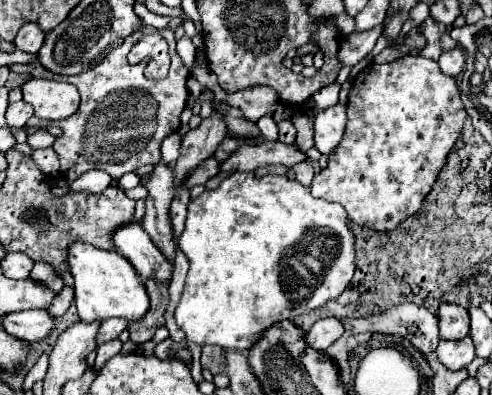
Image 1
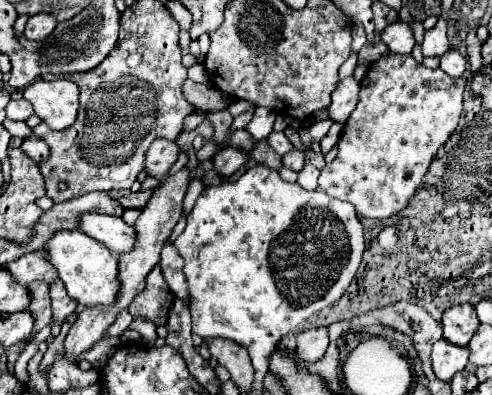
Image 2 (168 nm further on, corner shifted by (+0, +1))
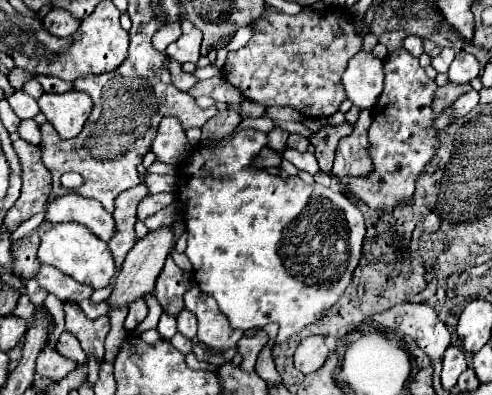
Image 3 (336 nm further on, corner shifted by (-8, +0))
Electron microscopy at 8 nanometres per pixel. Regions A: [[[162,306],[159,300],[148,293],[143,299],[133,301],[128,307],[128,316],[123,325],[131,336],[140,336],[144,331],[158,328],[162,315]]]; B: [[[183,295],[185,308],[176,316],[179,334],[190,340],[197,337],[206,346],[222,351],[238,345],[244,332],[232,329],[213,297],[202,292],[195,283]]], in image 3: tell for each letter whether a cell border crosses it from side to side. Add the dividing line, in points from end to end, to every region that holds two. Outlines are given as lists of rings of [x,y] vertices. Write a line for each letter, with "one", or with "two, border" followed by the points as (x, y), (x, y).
A: two, border (143, 299), (146, 303), (147, 312), (130, 333)
B: two, border (185, 308), (196, 319), (196, 336)

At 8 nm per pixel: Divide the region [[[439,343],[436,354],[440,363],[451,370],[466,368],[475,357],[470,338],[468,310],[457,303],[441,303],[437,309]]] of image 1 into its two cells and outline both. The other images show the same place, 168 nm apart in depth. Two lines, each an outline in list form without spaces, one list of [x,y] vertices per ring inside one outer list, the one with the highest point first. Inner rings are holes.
[[[441,303],[437,309],[439,340],[460,340],[470,332],[468,310],[457,303]]]
[[[470,334],[460,340],[439,340],[436,354],[440,363],[451,370],[466,368],[475,357],[475,346]]]

